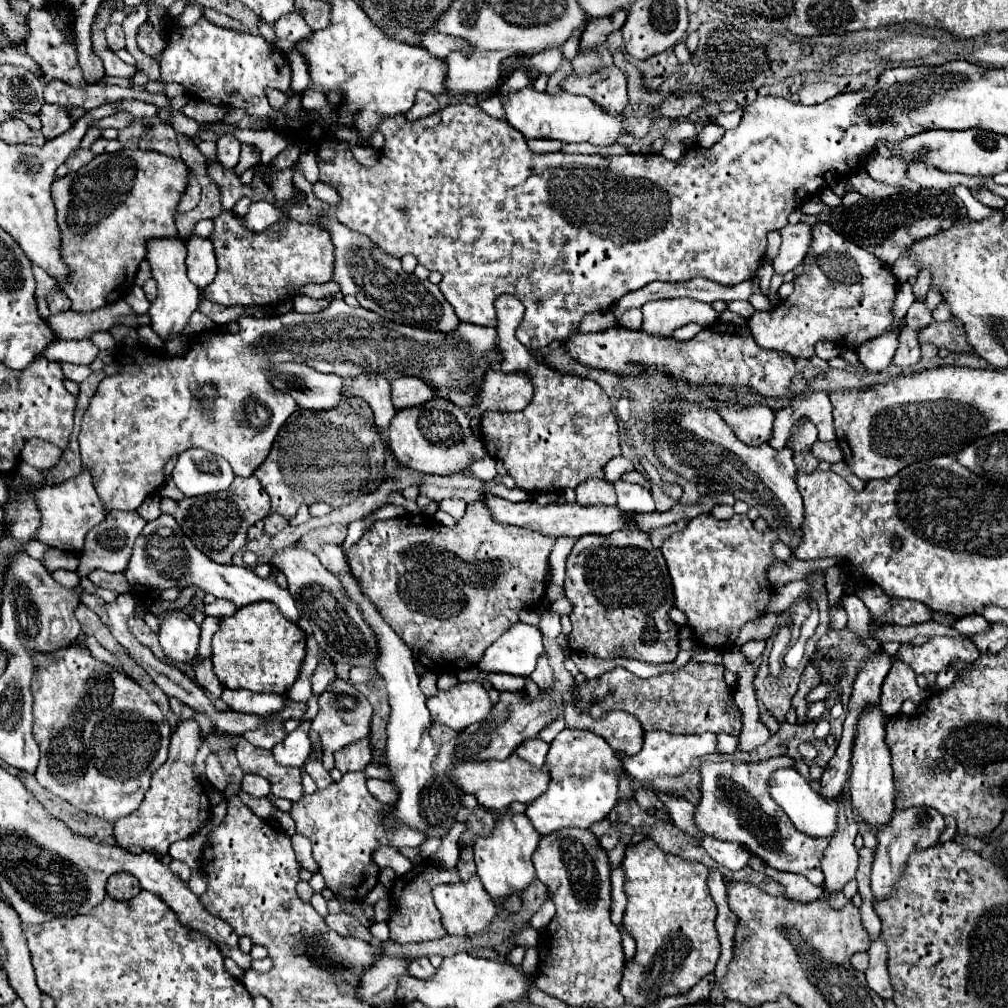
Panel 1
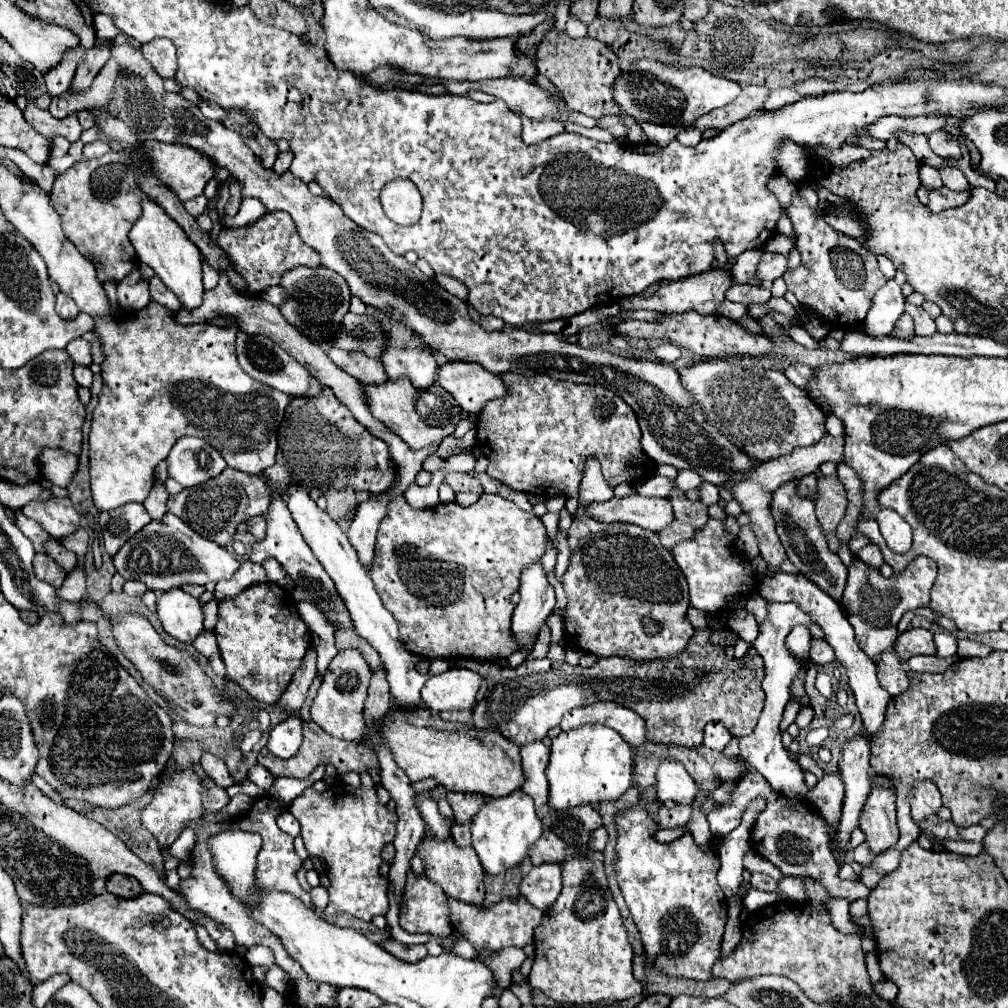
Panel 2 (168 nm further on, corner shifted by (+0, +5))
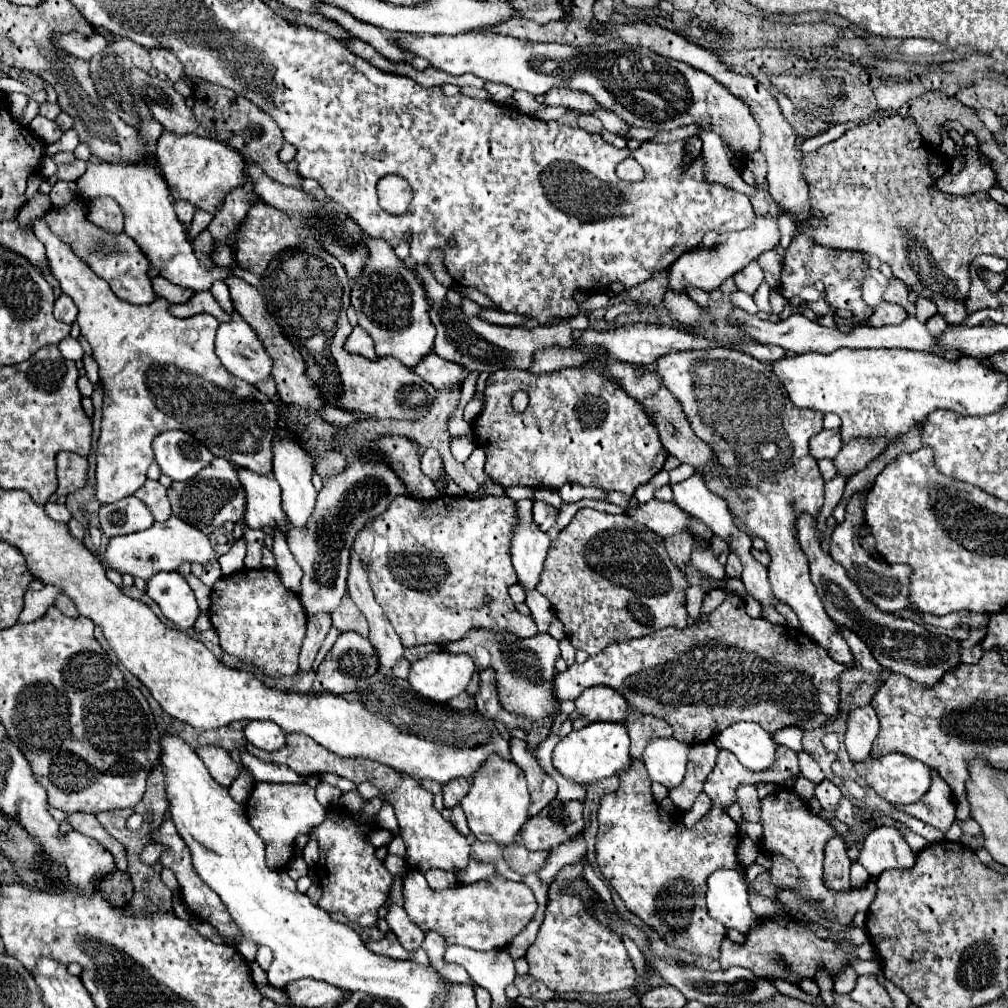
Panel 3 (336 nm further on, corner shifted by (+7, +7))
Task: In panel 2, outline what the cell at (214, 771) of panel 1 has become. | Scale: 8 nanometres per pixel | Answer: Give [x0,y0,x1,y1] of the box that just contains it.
[200,752,234,788]

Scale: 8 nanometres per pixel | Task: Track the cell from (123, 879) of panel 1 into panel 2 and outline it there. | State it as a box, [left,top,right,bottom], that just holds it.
[106,874,144,898]

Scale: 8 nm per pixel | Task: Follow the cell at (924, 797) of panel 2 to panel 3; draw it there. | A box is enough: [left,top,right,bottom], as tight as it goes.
[855,754,931,804]

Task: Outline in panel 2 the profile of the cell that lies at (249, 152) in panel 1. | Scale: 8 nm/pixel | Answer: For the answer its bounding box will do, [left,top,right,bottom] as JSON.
[272,150,294,174]

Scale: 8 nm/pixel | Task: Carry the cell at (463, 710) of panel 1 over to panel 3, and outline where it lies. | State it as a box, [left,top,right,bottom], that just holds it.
[409,652,475,702]

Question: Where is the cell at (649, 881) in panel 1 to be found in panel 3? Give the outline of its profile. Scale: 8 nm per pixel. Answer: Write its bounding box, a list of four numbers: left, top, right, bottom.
[595,746,797,958]

